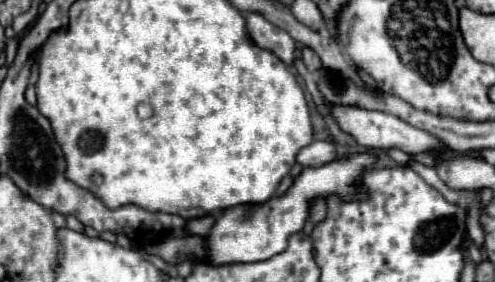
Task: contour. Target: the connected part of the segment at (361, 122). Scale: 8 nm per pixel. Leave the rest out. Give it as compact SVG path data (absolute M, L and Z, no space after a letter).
M329 104L329 112L331 116L337 120L339 128L353 136L361 146L367 148L375 148L375 150L387 150L387 148L399 148L407 154L417 154L417 152L427 152L431 148L445 148L445 144L441 140L437 140L435 136L431 136L425 130L419 130L407 122L403 122L401 118L387 114L387 112L379 112L379 110L365 110L365 108L357 108L357 106L343 106L343 104Z

